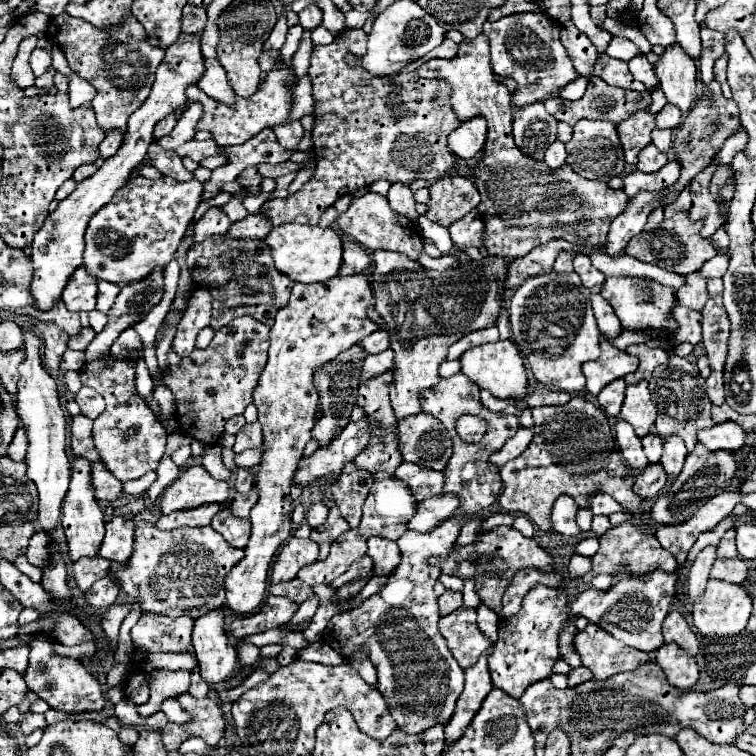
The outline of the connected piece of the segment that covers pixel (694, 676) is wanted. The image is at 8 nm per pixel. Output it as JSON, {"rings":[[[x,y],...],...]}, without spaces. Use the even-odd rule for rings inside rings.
{"rings":[[[664,644],[656,652],[656,662],[668,676],[668,682],[680,690],[690,690],[698,682],[698,666],[694,656],[682,652],[678,644]]]}

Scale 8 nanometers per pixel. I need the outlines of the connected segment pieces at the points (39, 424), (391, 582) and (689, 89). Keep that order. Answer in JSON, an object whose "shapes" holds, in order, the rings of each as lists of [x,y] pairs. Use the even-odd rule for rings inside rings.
{"shapes":[[[[34,332],[24,334],[24,350],[26,350],[26,360],[20,364],[20,382],[18,382],[18,392],[16,392],[16,412],[20,416],[20,424],[26,430],[28,436],[28,454],[26,454],[26,466],[28,472],[26,476],[36,484],[38,488],[38,524],[52,534],[52,528],[56,526],[60,518],[60,506],[62,500],[68,492],[68,482],[70,482],[70,464],[66,458],[66,418],[60,408],[58,392],[56,392],[56,382],[54,378],[42,368],[40,364],[40,354],[38,354],[40,342],[34,336]]],[[[454,516],[430,532],[408,530],[396,542],[402,550],[402,562],[388,578],[386,586],[364,600],[356,610],[334,614],[322,632],[322,640],[344,660],[360,648],[368,650],[370,662],[378,670],[378,690],[388,702],[396,724],[408,734],[420,734],[436,724],[446,726],[464,688],[464,670],[456,664],[446,640],[438,632],[440,612],[434,584],[440,576],[440,568],[428,564],[430,556],[446,558],[458,534],[460,522]]],[[[674,42],[658,58],[654,70],[668,102],[678,106],[682,114],[688,114],[698,100],[694,60]]]]}

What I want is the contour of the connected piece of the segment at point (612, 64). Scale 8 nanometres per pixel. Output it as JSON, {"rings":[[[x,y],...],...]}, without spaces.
{"rings":[[[606,54],[598,56],[596,66],[594,66],[594,74],[612,86],[620,86],[626,90],[638,90],[638,92],[646,90],[644,84],[640,84],[638,80],[632,78],[632,74],[628,72],[628,64],[624,60],[616,60]]]}

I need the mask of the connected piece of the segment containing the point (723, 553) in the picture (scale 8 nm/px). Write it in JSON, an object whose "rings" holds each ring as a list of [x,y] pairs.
{"rings":[[[730,528],[722,536],[722,540],[718,544],[718,556],[720,558],[736,558],[738,556],[738,552],[736,552],[736,528]]]}

